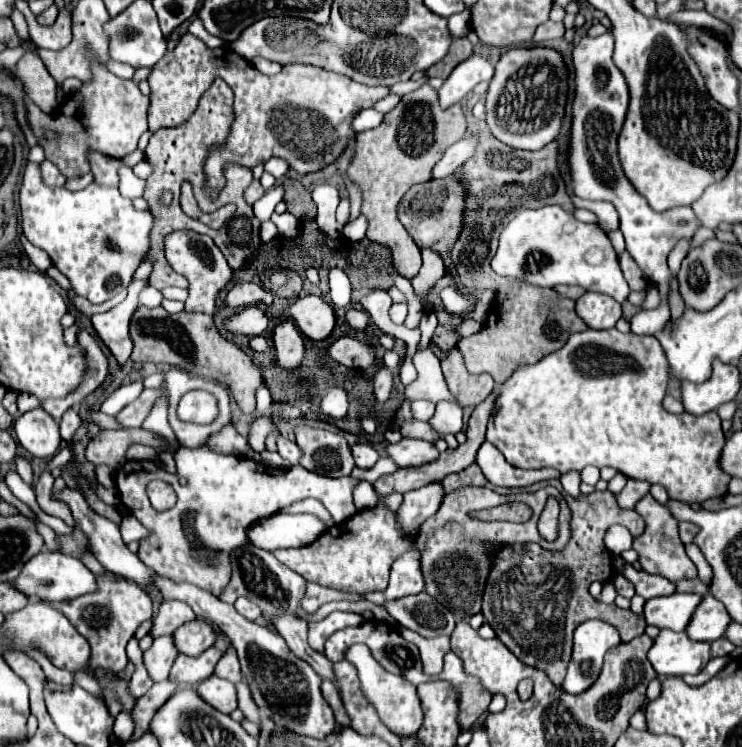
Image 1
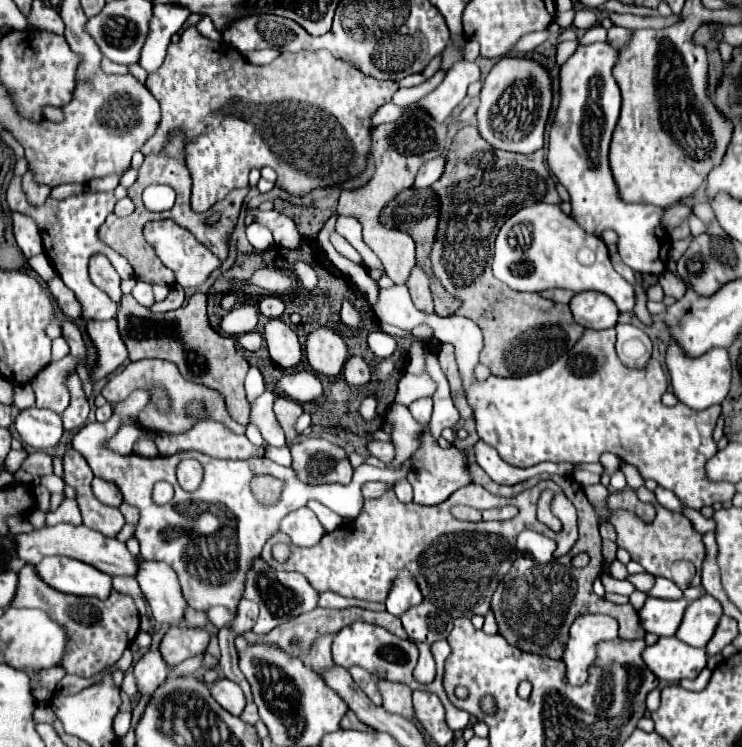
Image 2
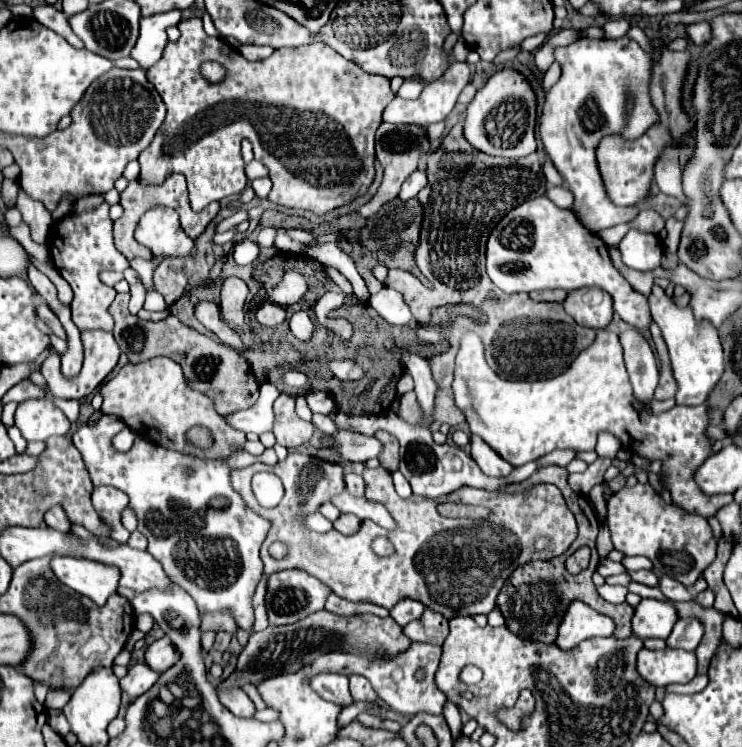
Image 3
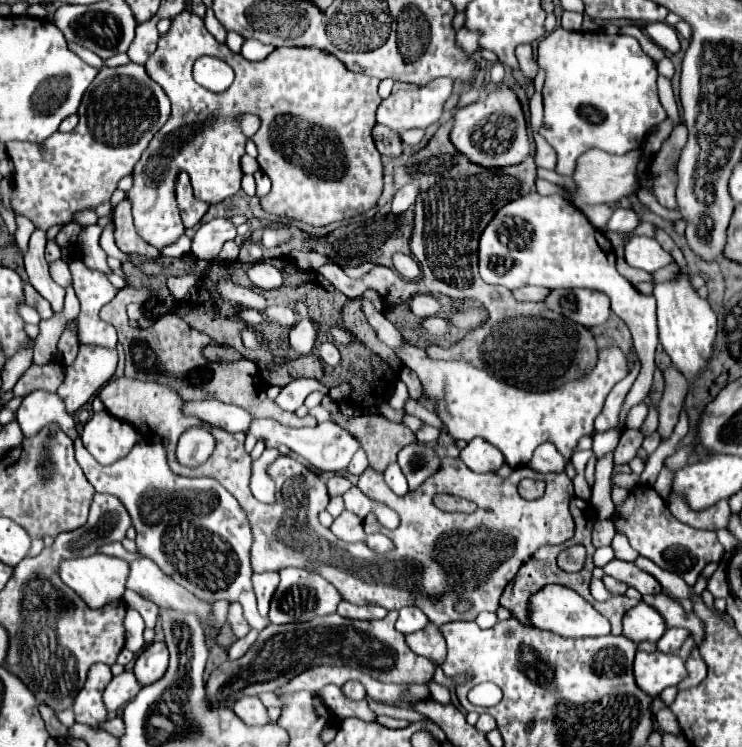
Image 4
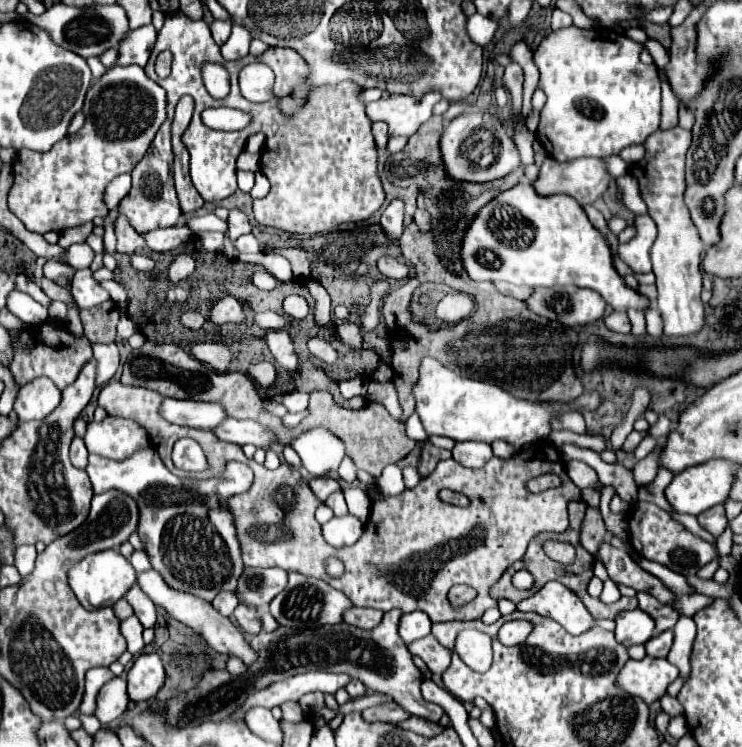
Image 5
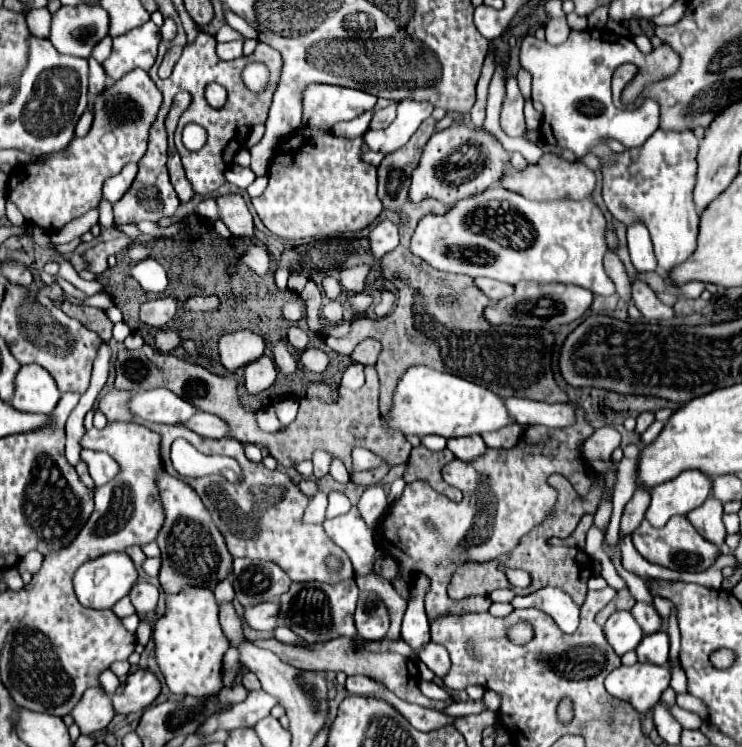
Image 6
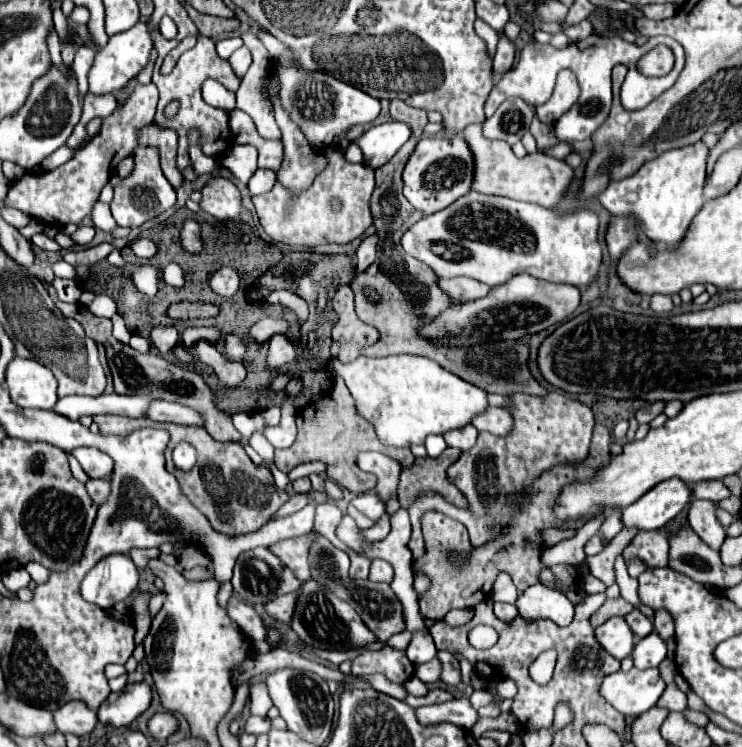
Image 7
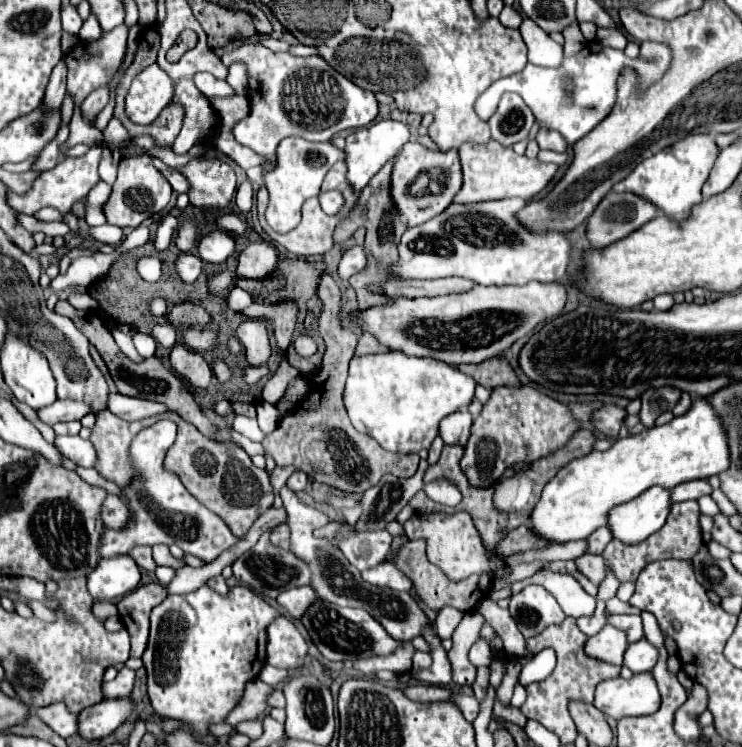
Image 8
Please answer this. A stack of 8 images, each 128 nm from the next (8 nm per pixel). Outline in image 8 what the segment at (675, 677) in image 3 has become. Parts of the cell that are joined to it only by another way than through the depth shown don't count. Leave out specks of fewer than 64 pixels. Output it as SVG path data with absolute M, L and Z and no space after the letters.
M648 672L634 674L630 680L604 680L596 688L594 706L614 720L626 716L648 716L658 710L660 692Z

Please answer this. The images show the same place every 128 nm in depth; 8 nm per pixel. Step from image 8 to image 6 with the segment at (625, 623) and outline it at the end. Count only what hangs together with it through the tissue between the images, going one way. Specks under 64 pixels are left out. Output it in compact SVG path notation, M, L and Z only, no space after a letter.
M636 602L634 608L630 610L634 620L640 624L644 634L654 634L660 630L662 626L662 618L658 616L658 612L654 610L652 604L644 604L644 602Z

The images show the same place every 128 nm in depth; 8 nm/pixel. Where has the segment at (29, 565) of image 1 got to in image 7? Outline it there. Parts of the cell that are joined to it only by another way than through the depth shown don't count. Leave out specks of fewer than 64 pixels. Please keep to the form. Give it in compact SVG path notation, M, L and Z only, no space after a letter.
M110 554L110 556L104 556L88 574L86 578L82 580L82 598L86 602L92 602L96 606L100 606L102 610L108 610L112 608L116 602L122 602L126 600L138 586L138 570L132 562L132 558L128 554Z

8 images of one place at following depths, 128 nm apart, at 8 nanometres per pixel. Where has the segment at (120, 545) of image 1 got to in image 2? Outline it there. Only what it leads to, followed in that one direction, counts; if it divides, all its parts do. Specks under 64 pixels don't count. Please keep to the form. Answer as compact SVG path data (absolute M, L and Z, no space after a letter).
M148 560L138 562L140 568L136 580L146 596L154 620L164 622L168 626L180 626L182 614L186 612L188 604L182 596L182 588L178 586L174 570L164 562L148 562Z

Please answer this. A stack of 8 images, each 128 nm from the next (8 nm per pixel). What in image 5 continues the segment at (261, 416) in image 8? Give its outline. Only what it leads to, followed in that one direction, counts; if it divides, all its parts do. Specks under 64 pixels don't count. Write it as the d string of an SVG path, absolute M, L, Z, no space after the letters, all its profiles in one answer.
M290 392L284 396L282 404L286 406L286 410L290 414L296 414L296 412L304 412L306 406L308 406L308 394L306 392Z

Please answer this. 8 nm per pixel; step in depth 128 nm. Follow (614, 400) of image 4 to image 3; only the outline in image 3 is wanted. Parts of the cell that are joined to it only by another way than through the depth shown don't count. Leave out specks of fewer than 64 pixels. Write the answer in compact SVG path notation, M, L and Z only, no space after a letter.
M600 432L598 434L598 444L596 444L596 452L598 456L610 456L616 458L616 452L622 448L622 442L610 434L610 432Z

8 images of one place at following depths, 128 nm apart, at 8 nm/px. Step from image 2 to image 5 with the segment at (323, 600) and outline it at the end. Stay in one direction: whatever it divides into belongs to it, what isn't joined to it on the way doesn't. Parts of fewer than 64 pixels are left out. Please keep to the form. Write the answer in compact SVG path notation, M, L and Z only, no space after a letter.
M352 608L344 614L344 622L362 630L372 630L374 626L378 626L378 622L382 622L384 612L382 610L374 610L374 608Z

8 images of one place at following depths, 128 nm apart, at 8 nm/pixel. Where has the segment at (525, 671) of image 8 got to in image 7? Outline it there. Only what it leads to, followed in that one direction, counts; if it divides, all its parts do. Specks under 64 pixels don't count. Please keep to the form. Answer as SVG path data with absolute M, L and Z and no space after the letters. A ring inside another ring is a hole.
M554 650L542 652L538 656L538 660L534 660L534 664L528 668L530 678L536 684L548 684L552 678L552 672L554 672L554 664L556 664L556 652ZM506 678L506 680L500 680L496 684L496 690L498 690L498 696L500 698L514 698L516 696L516 682Z

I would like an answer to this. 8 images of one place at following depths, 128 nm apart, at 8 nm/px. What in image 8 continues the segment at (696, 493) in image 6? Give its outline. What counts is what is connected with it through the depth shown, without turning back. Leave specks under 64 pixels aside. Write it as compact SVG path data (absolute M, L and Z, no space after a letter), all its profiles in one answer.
M654 486L638 498L616 506L608 514L608 528L612 538L624 544L638 544L662 528L670 514L670 490Z

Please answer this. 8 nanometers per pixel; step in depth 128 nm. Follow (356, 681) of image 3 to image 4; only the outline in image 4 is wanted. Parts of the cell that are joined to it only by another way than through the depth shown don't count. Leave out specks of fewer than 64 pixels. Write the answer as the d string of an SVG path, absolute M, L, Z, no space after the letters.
M346 682L344 686L342 686L342 692L346 694L346 698L350 698L350 700L364 700L366 698L366 690L364 690L364 686L360 684L360 682Z

